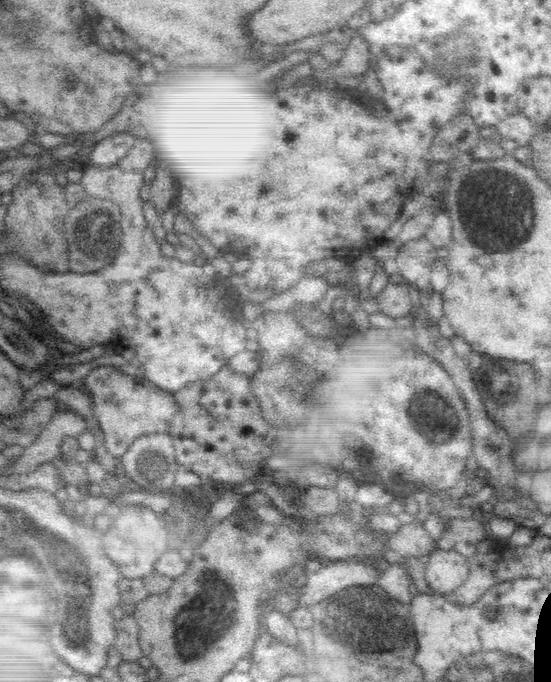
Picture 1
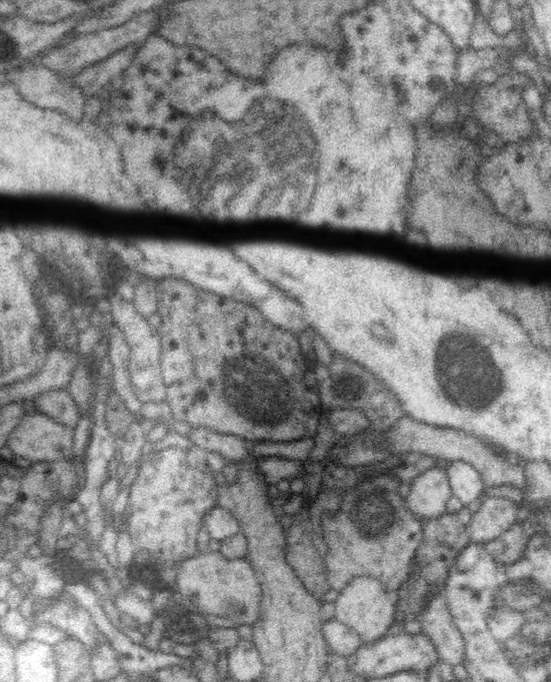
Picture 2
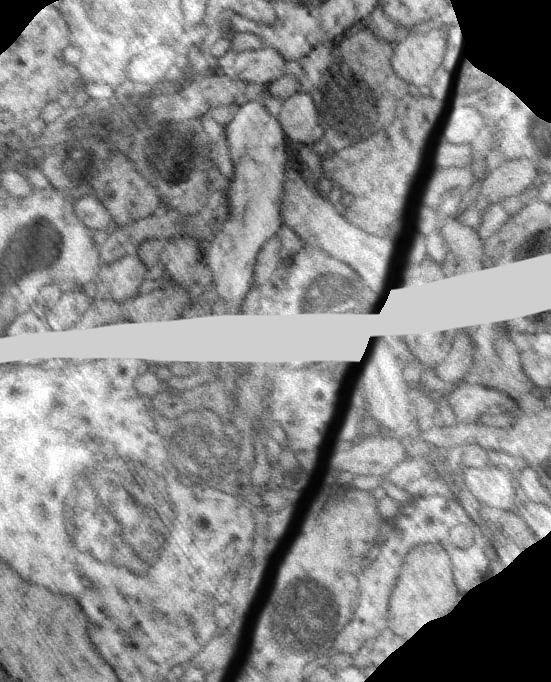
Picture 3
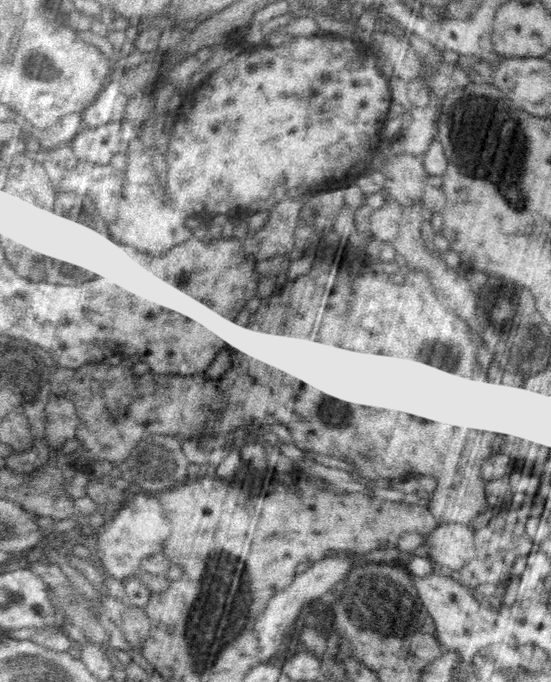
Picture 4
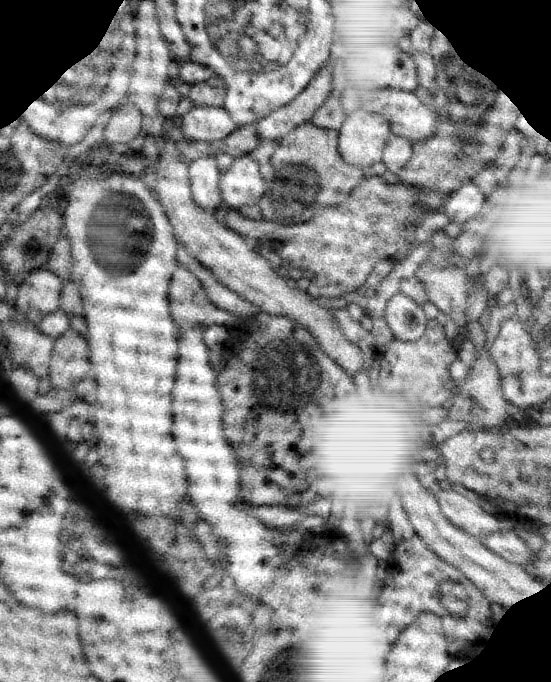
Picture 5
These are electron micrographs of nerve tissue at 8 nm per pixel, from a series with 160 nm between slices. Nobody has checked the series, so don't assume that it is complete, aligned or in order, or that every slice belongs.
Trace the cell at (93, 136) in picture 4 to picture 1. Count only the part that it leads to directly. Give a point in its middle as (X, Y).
(185, 326)

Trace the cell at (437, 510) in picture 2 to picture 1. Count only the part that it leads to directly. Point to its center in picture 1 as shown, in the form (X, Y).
(333, 577)

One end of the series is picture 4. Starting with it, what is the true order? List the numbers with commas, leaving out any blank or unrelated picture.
4, 1, 3, 5, 2

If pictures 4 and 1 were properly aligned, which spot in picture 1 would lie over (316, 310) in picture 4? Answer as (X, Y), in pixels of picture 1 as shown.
(314, 362)

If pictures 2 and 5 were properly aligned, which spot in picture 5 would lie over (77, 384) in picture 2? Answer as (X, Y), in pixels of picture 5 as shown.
(393, 509)

